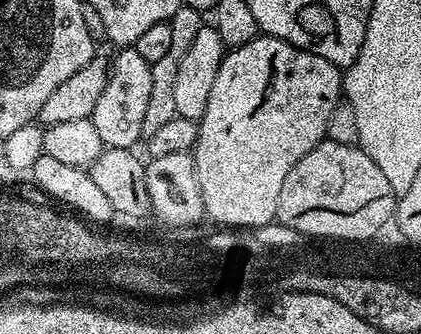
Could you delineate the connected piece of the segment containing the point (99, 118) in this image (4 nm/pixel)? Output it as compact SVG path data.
M124 47L116 58L111 58L108 71L108 82L102 90L98 104L94 106L91 121L94 131L102 138L102 143L110 149L132 149L141 144L144 132L142 123L146 116L146 106L150 100L150 71L152 65L138 55L135 47Z

